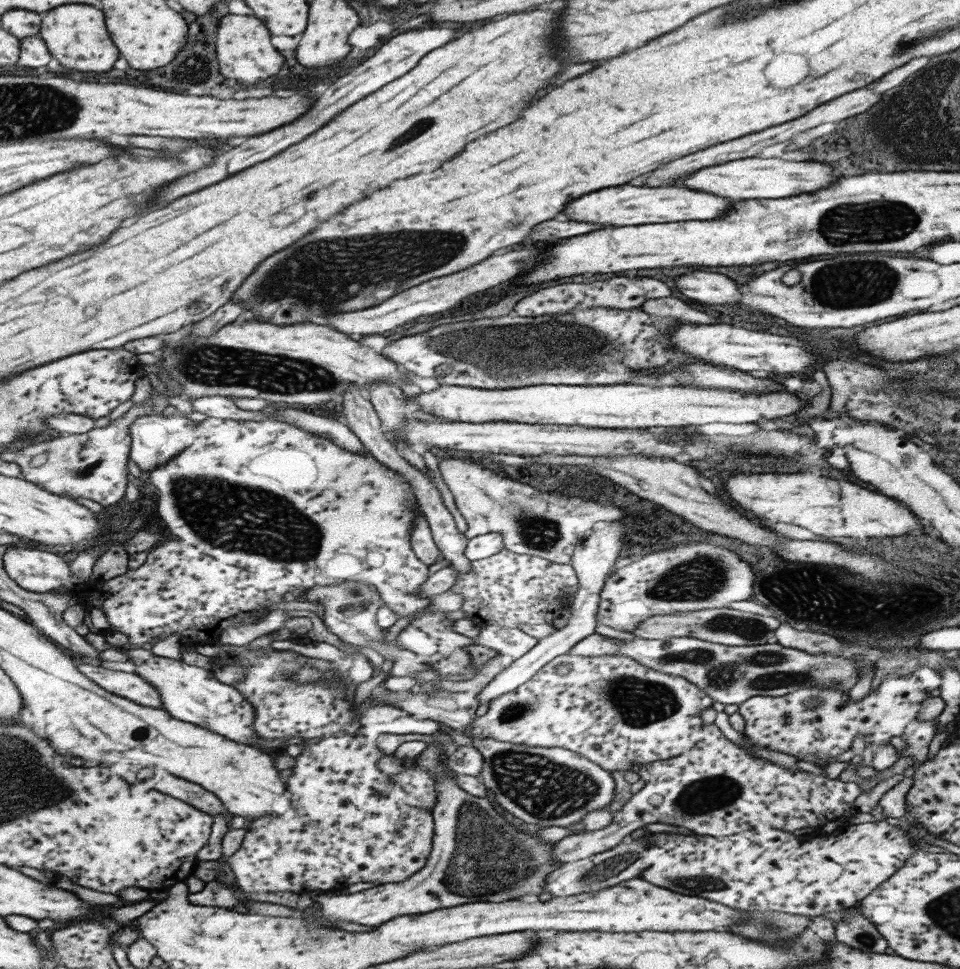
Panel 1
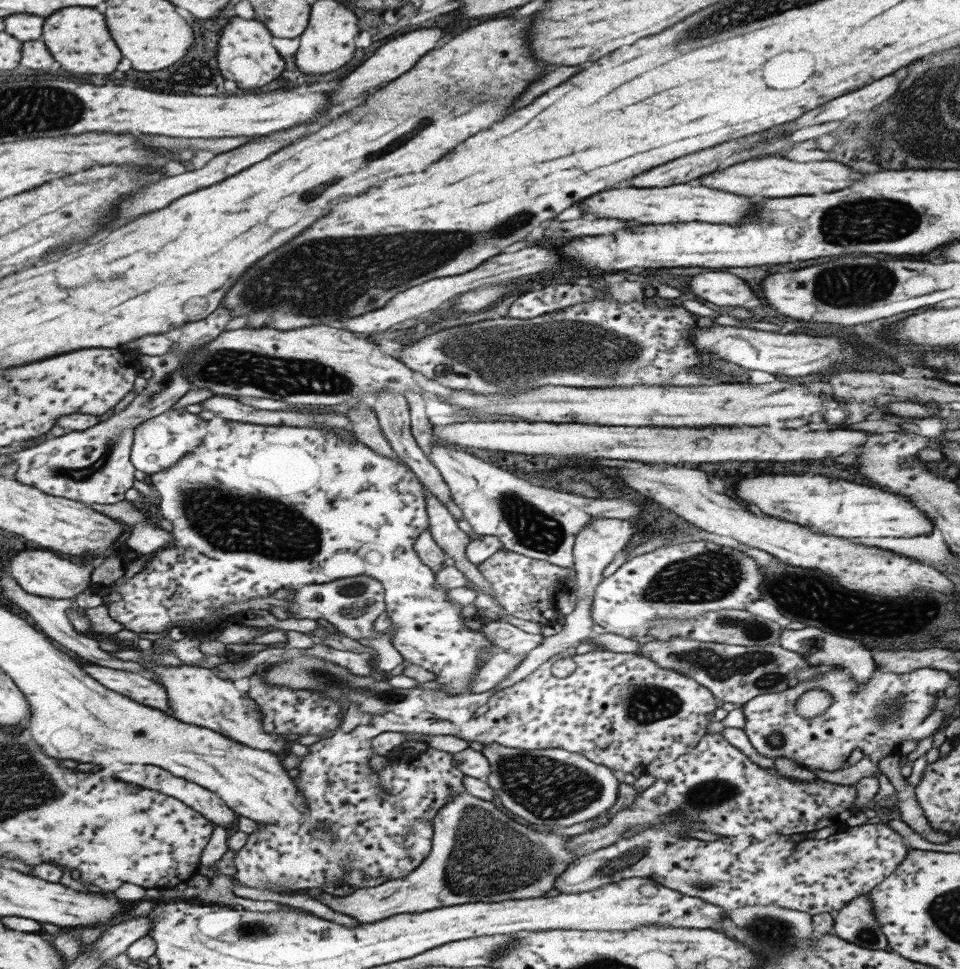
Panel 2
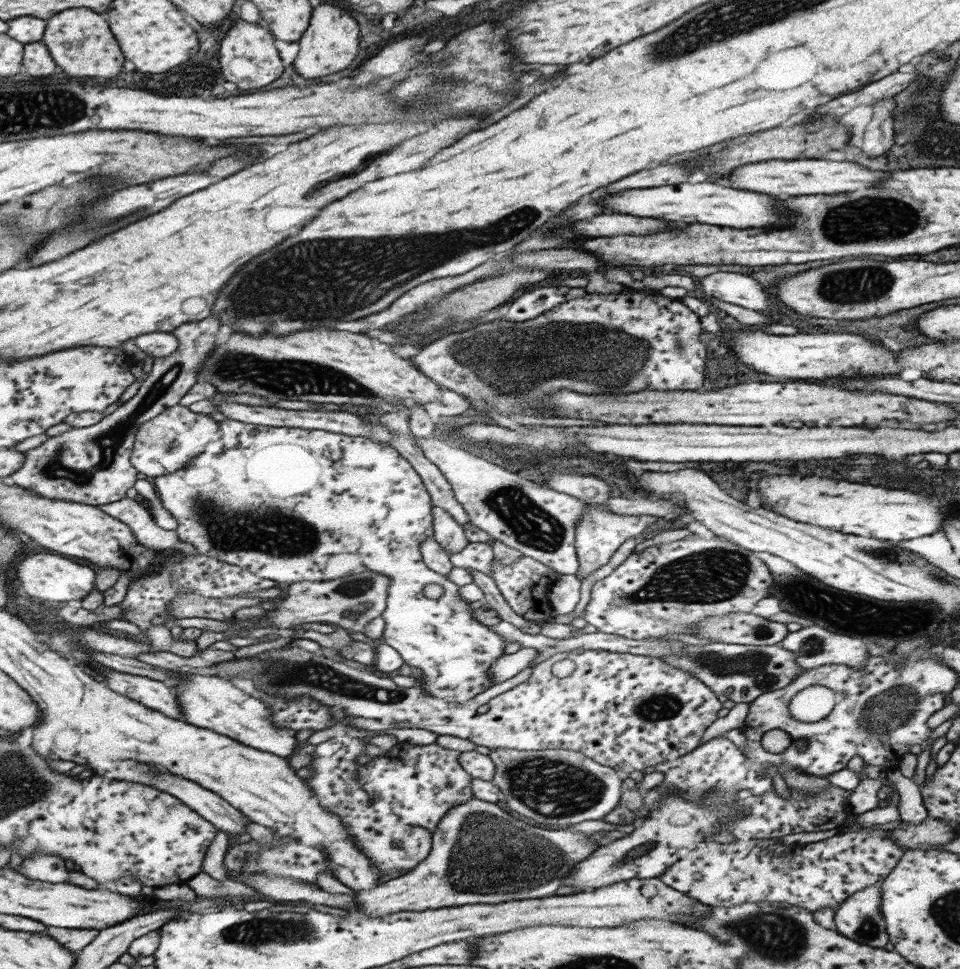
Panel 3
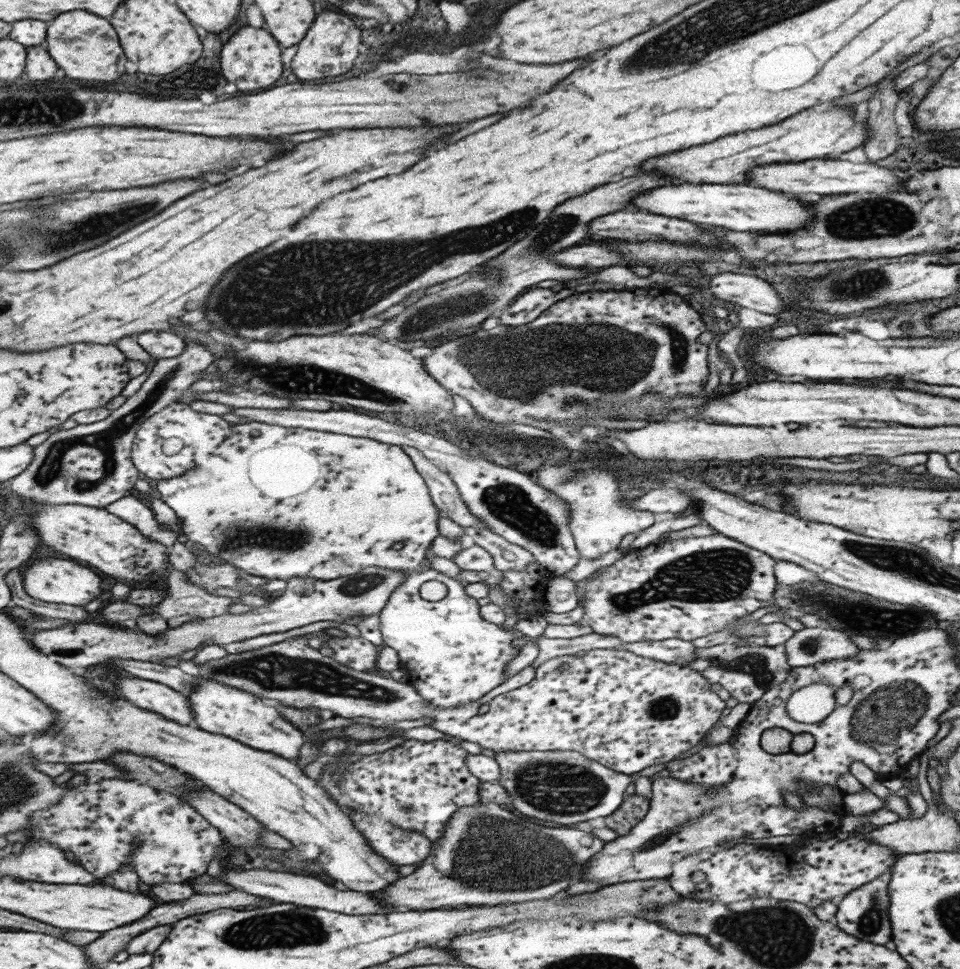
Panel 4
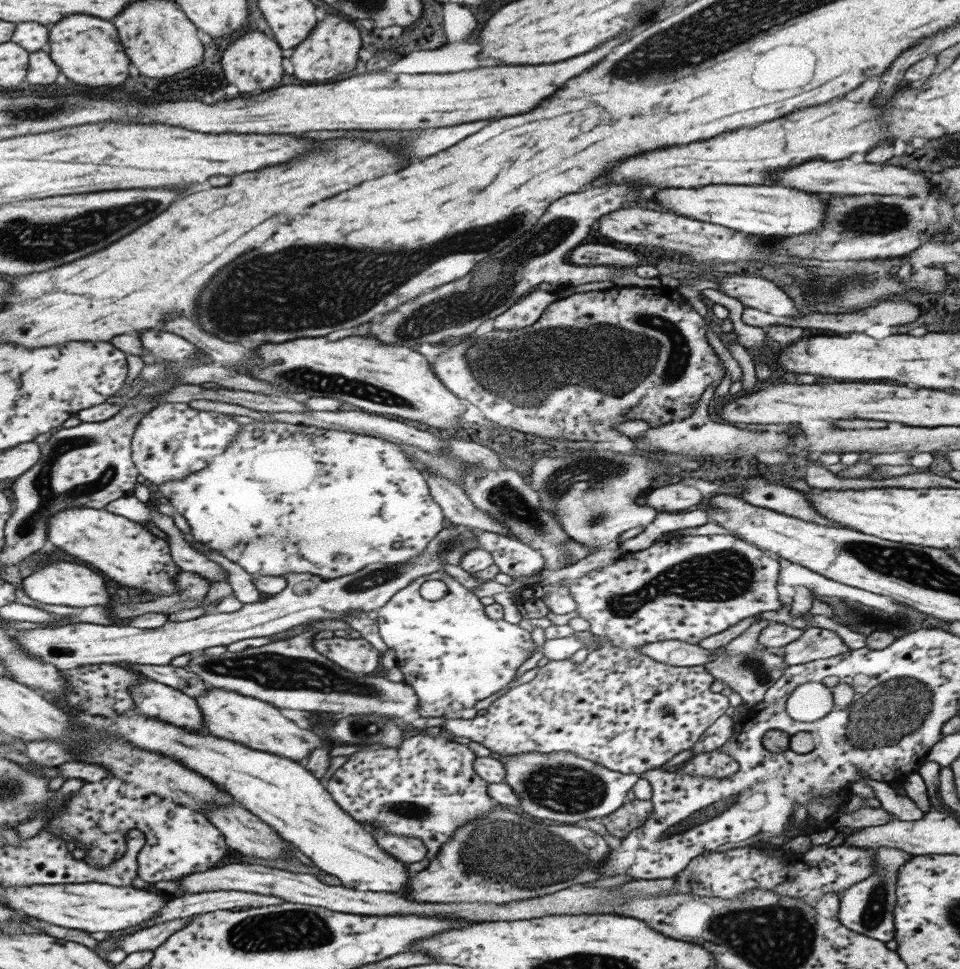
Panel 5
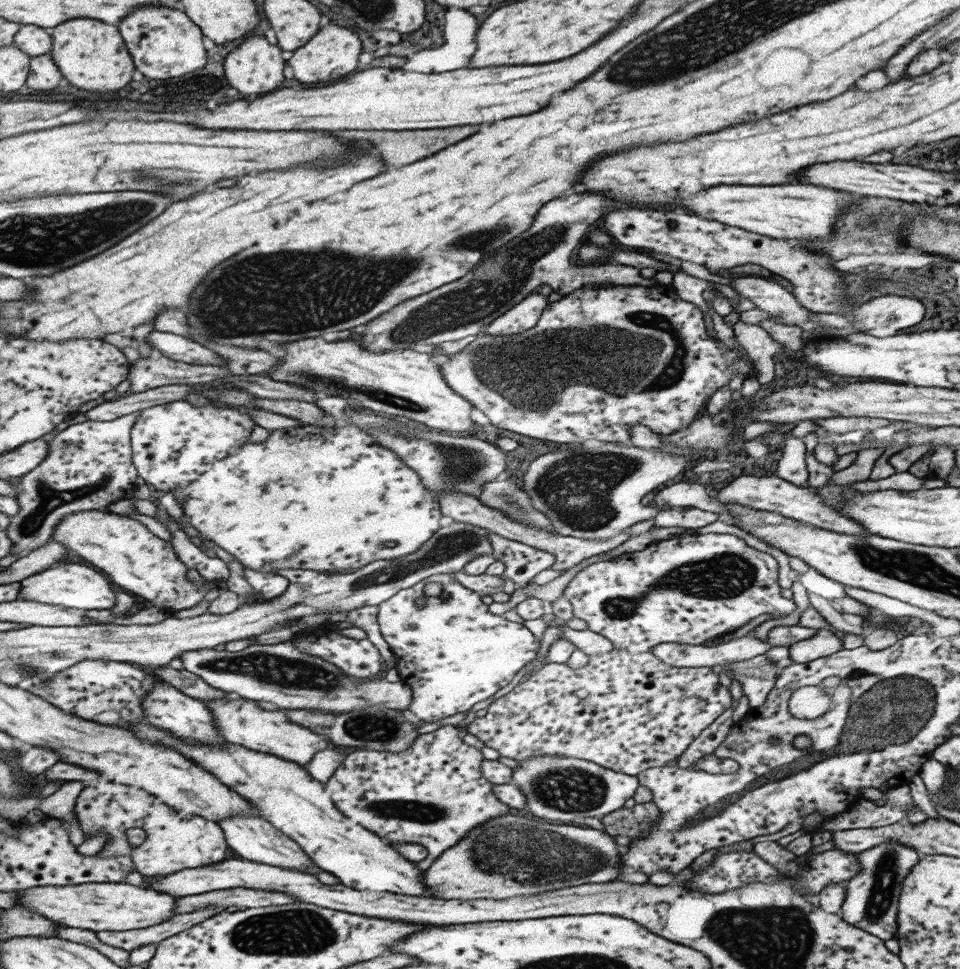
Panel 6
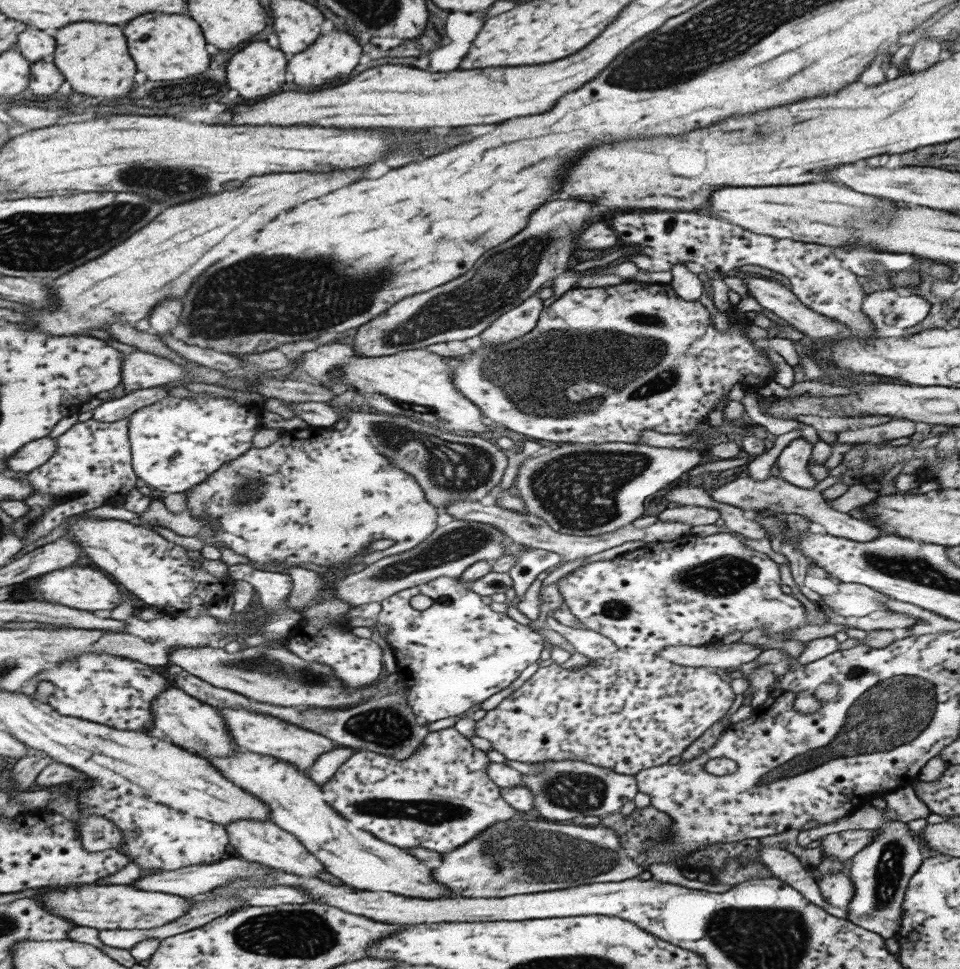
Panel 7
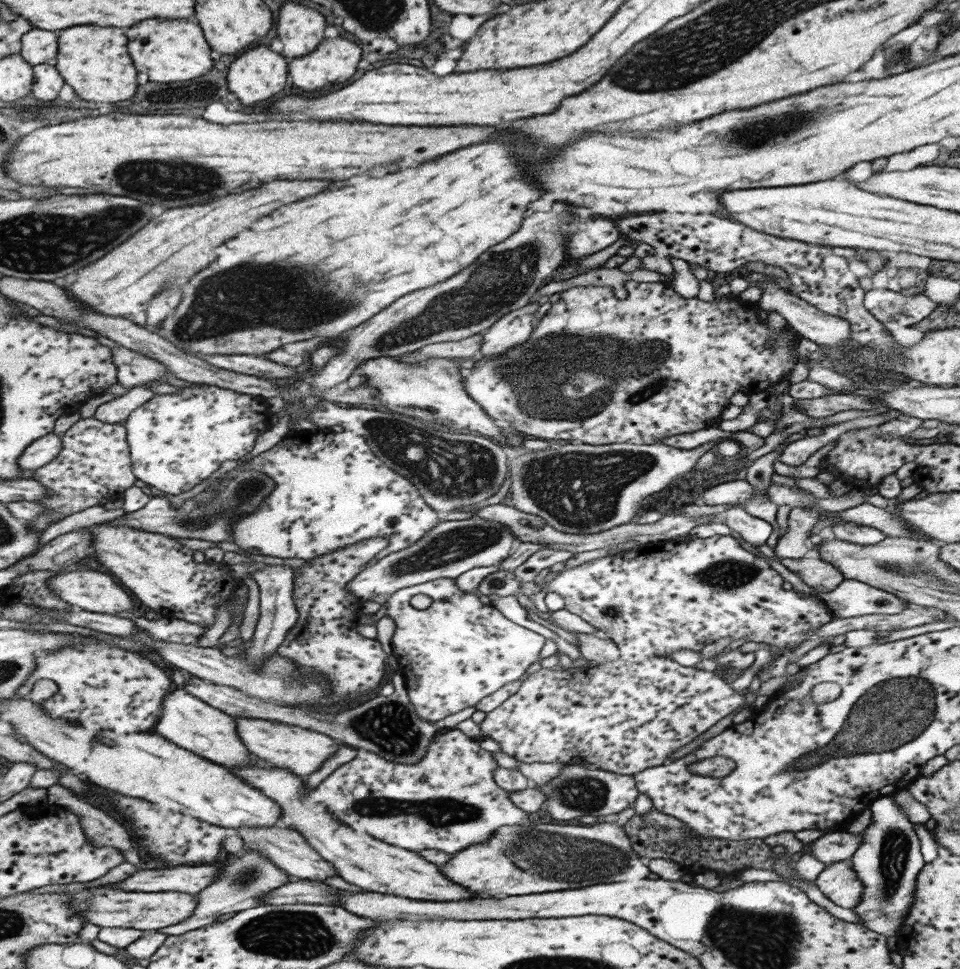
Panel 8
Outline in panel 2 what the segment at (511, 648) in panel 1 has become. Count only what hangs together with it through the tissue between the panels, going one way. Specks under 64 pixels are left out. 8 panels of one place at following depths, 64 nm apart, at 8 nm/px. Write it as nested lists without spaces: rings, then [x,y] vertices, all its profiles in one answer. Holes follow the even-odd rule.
[[[505,621],[484,622],[481,631],[493,645],[510,654],[523,654],[543,642],[540,634],[526,633]]]

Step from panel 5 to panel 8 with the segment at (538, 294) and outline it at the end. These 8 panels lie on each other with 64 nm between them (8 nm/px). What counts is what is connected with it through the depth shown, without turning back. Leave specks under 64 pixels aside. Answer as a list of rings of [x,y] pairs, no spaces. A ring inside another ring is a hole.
[[[537,301],[527,302],[525,306],[501,316],[483,332],[477,357],[497,358],[505,354],[505,350],[511,350],[517,344],[523,344],[533,331],[535,325],[533,316],[537,308]]]

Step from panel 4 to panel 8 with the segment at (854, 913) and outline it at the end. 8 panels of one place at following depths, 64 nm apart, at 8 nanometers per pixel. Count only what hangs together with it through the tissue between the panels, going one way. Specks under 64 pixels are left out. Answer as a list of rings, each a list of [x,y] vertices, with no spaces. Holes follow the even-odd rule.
[[[891,794],[870,801],[868,809],[871,813],[870,823],[862,831],[861,842],[848,859],[857,879],[863,883],[861,900],[853,911],[859,917],[859,924],[887,937],[897,934],[913,904],[915,878],[924,862],[913,823]]]

